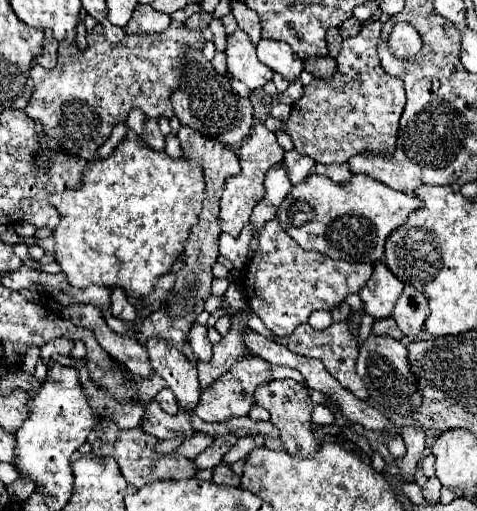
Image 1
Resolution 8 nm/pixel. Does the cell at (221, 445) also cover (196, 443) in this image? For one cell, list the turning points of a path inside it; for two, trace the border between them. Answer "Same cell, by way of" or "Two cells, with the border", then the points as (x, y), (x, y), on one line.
Two cells, with the border (193, 459), (199, 456), (199, 454), (202, 454), (207, 448), (210, 448), (211, 444), (213, 444), (213, 442), (215, 441), (215, 438)

